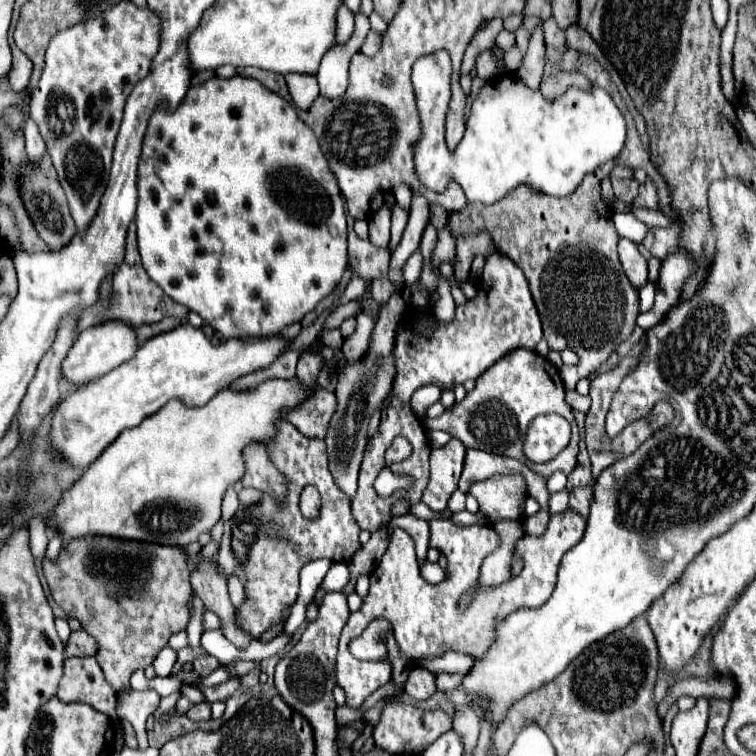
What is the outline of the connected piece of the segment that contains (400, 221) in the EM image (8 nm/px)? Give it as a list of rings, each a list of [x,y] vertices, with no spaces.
[[[394,206],[394,210],[392,210],[392,236],[390,236],[390,244],[388,244],[390,252],[398,246],[400,236],[406,228],[406,220],[408,220],[408,212],[402,210],[400,206]]]

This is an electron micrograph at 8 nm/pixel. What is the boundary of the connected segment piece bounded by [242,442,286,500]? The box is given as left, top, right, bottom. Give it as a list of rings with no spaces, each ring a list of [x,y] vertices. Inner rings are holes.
[[[250,442],[244,448],[244,460],[246,460],[246,472],[244,472],[244,486],[252,486],[262,492],[270,492],[274,498],[284,500],[286,484],[282,474],[270,466],[268,454],[260,442]]]

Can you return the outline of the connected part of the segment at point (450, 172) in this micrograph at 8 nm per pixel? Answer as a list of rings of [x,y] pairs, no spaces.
[[[510,74],[500,76],[498,84],[486,84],[480,90],[478,98],[472,104],[472,112],[466,120],[464,138],[460,140],[456,150],[450,150],[444,140],[446,112],[440,106],[440,90],[436,96],[426,94],[422,106],[418,104],[418,110],[420,110],[422,134],[420,140],[414,144],[414,168],[420,182],[432,192],[444,192],[450,180],[454,180],[462,186],[468,202],[480,202],[480,204],[498,202],[518,184],[528,184],[544,194],[566,196],[578,186],[578,182],[582,182],[586,174],[592,174],[600,164],[614,160],[620,154],[626,140],[624,116],[616,108],[610,94],[604,92],[602,88],[592,88],[590,92],[584,92],[572,86],[564,92],[562,98],[548,102],[540,94],[540,90],[530,90],[514,82]]]

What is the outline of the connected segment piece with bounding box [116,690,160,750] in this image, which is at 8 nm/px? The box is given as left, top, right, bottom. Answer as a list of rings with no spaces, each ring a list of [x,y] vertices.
[[[144,690],[144,692],[132,692],[132,694],[120,694],[118,696],[118,718],[128,720],[136,734],[138,734],[138,750],[148,748],[146,738],[146,718],[156,712],[160,704],[160,694],[156,690]]]

